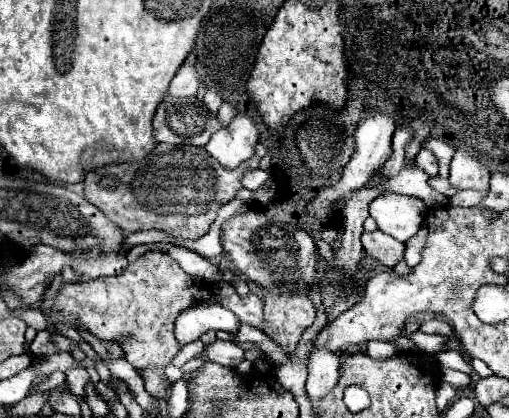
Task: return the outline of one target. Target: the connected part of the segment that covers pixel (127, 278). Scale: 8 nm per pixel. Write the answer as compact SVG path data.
M155 251L141 255L135 263L131 263L121 275L91 279L81 283L63 283L53 307L53 323L57 323L57 313L61 311L69 323L75 327L75 321L81 319L83 325L103 341L117 341L127 361L141 367L165 367L179 353L181 345L173 335L175 315L203 301L207 295L207 283L193 279L185 273L177 261L169 257L169 253Z

